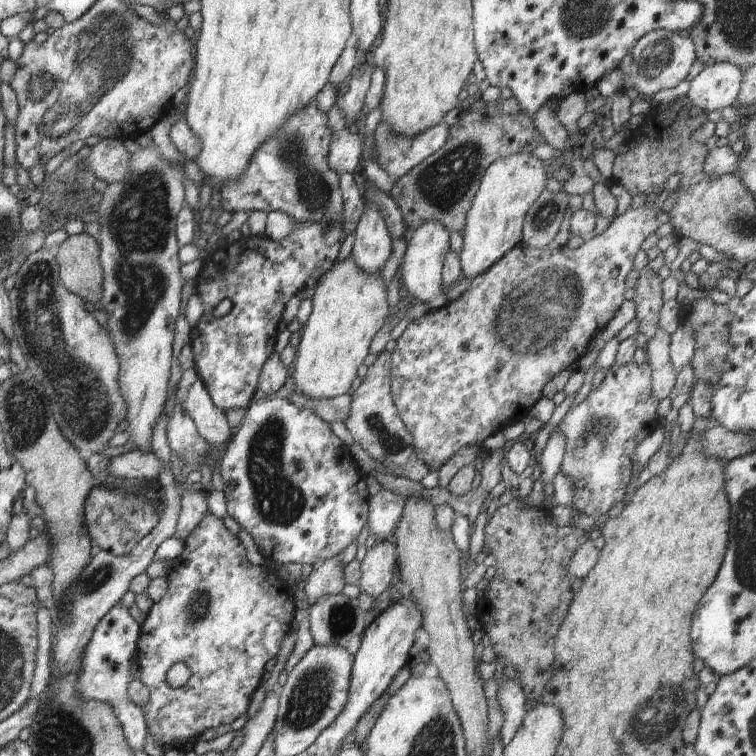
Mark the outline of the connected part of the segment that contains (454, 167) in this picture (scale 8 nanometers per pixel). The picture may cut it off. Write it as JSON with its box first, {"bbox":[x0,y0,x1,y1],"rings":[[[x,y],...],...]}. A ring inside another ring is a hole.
{"bbox":[390,98,546,233],"rings":[[[498,98],[496,102],[484,102],[480,99],[469,109],[460,112],[458,122],[449,128],[446,144],[438,152],[434,152],[393,182],[390,197],[400,210],[404,226],[410,232],[424,226],[426,222],[438,222],[449,233],[462,232],[485,169],[499,158],[532,153],[538,146],[546,145],[544,138],[534,127],[533,118],[520,108],[516,98]],[[494,110],[498,112],[496,122]]]}

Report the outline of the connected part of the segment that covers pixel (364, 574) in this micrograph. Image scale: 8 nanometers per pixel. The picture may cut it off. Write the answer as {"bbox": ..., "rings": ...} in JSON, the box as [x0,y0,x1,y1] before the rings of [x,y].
{"bbox":[360,541,396,598],"rings":[[[394,541],[379,542],[368,550],[361,562],[360,591],[378,598],[393,580],[396,563]]]}

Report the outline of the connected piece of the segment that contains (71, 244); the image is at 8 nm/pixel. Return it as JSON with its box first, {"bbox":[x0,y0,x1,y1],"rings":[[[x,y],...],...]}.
{"bbox":[53,233,102,302],"rings":[[[86,233],[68,236],[53,253],[62,285],[84,302],[100,302],[102,267],[97,240]]]}

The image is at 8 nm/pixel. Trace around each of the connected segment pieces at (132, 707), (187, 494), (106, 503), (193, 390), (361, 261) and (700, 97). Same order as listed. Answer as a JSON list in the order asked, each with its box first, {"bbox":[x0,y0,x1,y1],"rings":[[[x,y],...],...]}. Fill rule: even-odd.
[{"bbox":[76,602,148,754],"rings":[[[118,602],[110,612],[102,617],[90,642],[83,651],[82,664],[78,670],[76,692],[80,698],[106,702],[112,706],[116,718],[120,720],[124,739],[127,746],[135,754],[136,751],[144,752],[148,728],[142,714],[142,709],[137,707],[128,697],[130,678],[130,662],[137,648],[138,638],[141,634],[141,625],[129,614],[129,610]]]},{"bbox":[174,487,209,540],"rings":[[[181,487],[181,508],[178,526],[174,538],[185,540],[200,523],[200,520],[209,512],[207,495],[205,492],[192,491]]]},{"bbox":[84,484,160,556],"rings":[[[105,484],[94,486],[84,505],[84,527],[94,549],[108,550],[115,556],[129,554],[160,522],[160,513],[154,503],[136,498],[133,491],[125,492]]]},{"bbox":[182,379,232,447],"rings":[[[201,379],[188,390],[182,408],[194,420],[198,434],[209,444],[219,447],[231,436],[232,429],[225,414],[214,406]]]},{"bbox":[352,201,392,274],"rings":[[[365,201],[365,210],[358,222],[352,258],[366,274],[380,273],[392,252],[392,238],[386,222],[374,204]]]},{"bbox":[687,63,743,113],"rings":[[[732,63],[708,66],[690,82],[687,98],[694,107],[705,111],[730,113],[738,103],[743,72]]]}]

